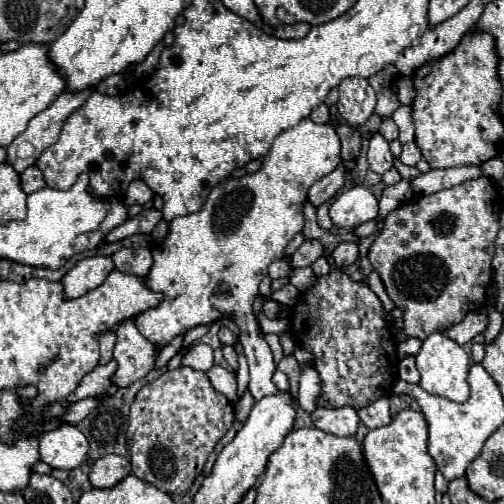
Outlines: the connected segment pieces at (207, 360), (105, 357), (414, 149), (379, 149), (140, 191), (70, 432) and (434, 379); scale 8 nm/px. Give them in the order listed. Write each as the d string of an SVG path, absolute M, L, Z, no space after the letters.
M194 343L192 347L186 349L182 365L198 369L198 371L208 371L214 365L214 357L212 357L212 347L204 345L204 343Z
M104 331L98 341L100 341L100 365L108 365L112 361L112 347L116 343L116 333Z
M406 143L406 145L402 147L400 161L402 161L404 165L414 167L414 165L416 165L420 159L422 159L422 153L420 153L420 149L418 149L418 145L416 145L416 143Z
M374 133L374 135L370 137L368 163L370 163L370 169L372 169L374 173L380 173L380 175L394 165L394 157L392 157L392 153L390 153L390 145L388 145L388 141L386 141L380 133Z
M132 183L126 191L126 197L124 197L124 205L130 207L130 205L146 205L150 199L154 197L154 193L146 187L146 183Z
M62 423L58 429L40 435L40 461L54 469L76 469L88 453L86 437L74 427Z
M432 333L422 343L420 353L416 355L416 367L418 367L420 377L422 377L420 387L424 391L428 391L430 395L438 395L438 397L444 397L444 399L450 399L450 401L456 401L456 403L464 403L468 399L470 389L468 389L466 377L468 377L468 371L470 371L470 357L448 335Z

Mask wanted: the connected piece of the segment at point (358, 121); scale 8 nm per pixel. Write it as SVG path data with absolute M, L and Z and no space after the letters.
M362 77L344 79L338 85L340 99L338 99L338 113L350 125L362 125L376 107L376 93Z

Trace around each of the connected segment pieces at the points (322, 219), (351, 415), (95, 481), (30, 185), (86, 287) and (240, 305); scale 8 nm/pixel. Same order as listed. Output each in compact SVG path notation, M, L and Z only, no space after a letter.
M322 203L320 207L318 207L318 225L322 227L322 229L332 229L334 227L334 223L332 223L332 219L330 219L330 215L328 215L328 209L330 209L330 203Z
M318 407L312 413L312 421L314 421L314 427L338 437L352 437L360 423L358 413L352 407L340 407L340 409Z
M104 455L92 465L90 483L92 487L106 489L120 483L130 473L130 461L120 455Z
M36 165L28 167L28 169L20 175L20 185L22 185L22 191L28 193L28 195L34 193L34 191L38 191L38 189L42 189L42 187L46 187L44 177L42 177L42 171L40 171Z
M96 255L78 261L60 281L64 287L64 299L78 299L80 295L96 289L112 269L114 265L110 257Z
M302 119L296 127L290 127L290 129L282 131L282 133L274 139L272 149L270 149L268 155L262 159L262 167L260 167L256 173L244 175L242 179L232 179L232 177L230 177L230 179L224 179L222 183L218 183L218 185L210 191L210 195L208 195L208 199L206 199L206 203L204 203L204 207L202 207L200 211L196 211L196 213L192 213L192 215L186 215L186 217L176 217L176 219L170 221L170 233L168 233L166 238L157 245L156 249L152 249L154 261L152 263L152 269L150 269L148 277L146 277L146 279L148 279L148 287L152 287L152 291L160 291L160 293L164 295L164 299L162 299L156 307L150 307L148 311L144 311L144 313L140 313L140 315L134 317L134 323L136 323L138 331L140 331L150 343L156 343L156 353L160 353L162 347L166 347L174 337L186 333L186 331L192 329L192 327L210 325L210 323L218 321L220 317L222 317L222 319L230 319L230 321L234 321L234 323L240 327L238 341L240 341L242 347L244 347L244 355L250 359L250 363L248 363L248 367L250 367L250 385L248 385L248 391L252 393L252 397L254 397L256 401L260 401L260 399L266 397L266 395L276 395L276 393L278 393L276 385L272 383L272 375L274 375L274 371L276 371L276 365L274 365L274 361L272 361L272 351L270 351L270 347L268 347L268 343L266 343L266 339L264 339L264 335L262 335L262 331L260 331L260 325L258 325L256 315L254 315L254 311L252 311L252 303L254 303L254 299L256 299L256 295L258 295L258 285L260 285L262 277L268 273L268 265L270 265L272 261L284 257L284 247L286 247L286 245L294 239L294 235L300 233L302 227L304 227L304 213L302 213L302 207L304 207L306 193L308 193L310 185L314 185L314 183L316 183L318 179L322 179L326 173L334 171L334 169L338 167L338 163L340 163L340 141L338 141L336 131L334 131L330 125L318 125L318 123L312 123L310 119Z

